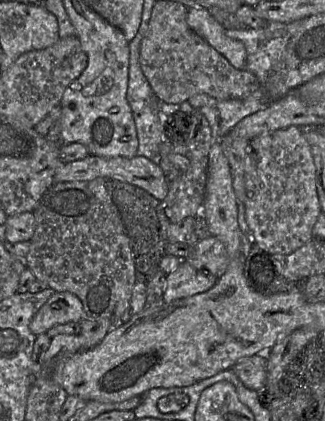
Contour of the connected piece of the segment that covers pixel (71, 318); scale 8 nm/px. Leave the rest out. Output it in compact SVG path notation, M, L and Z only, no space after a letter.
M55 292L32 318L29 328L36 336L58 324L81 322L85 311L81 300L70 292Z

